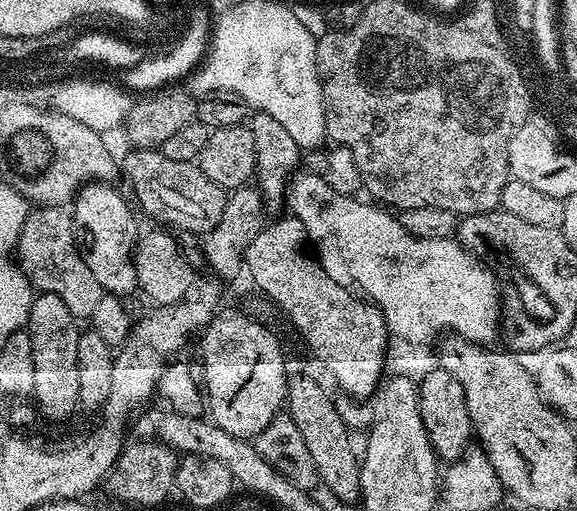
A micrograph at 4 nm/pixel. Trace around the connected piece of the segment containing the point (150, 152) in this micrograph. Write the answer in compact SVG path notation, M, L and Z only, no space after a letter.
M132 148L128 152L124 162L122 158L122 174L128 177L128 182L132 185L131 197L134 202L136 197L135 205L141 211L144 209L160 221L157 223L177 231L189 230L205 236L215 228L226 209L229 195L221 186L214 184L214 180L210 180L210 176L206 176L206 172L202 172L196 162L170 160L170 156L166 156L159 148Z

